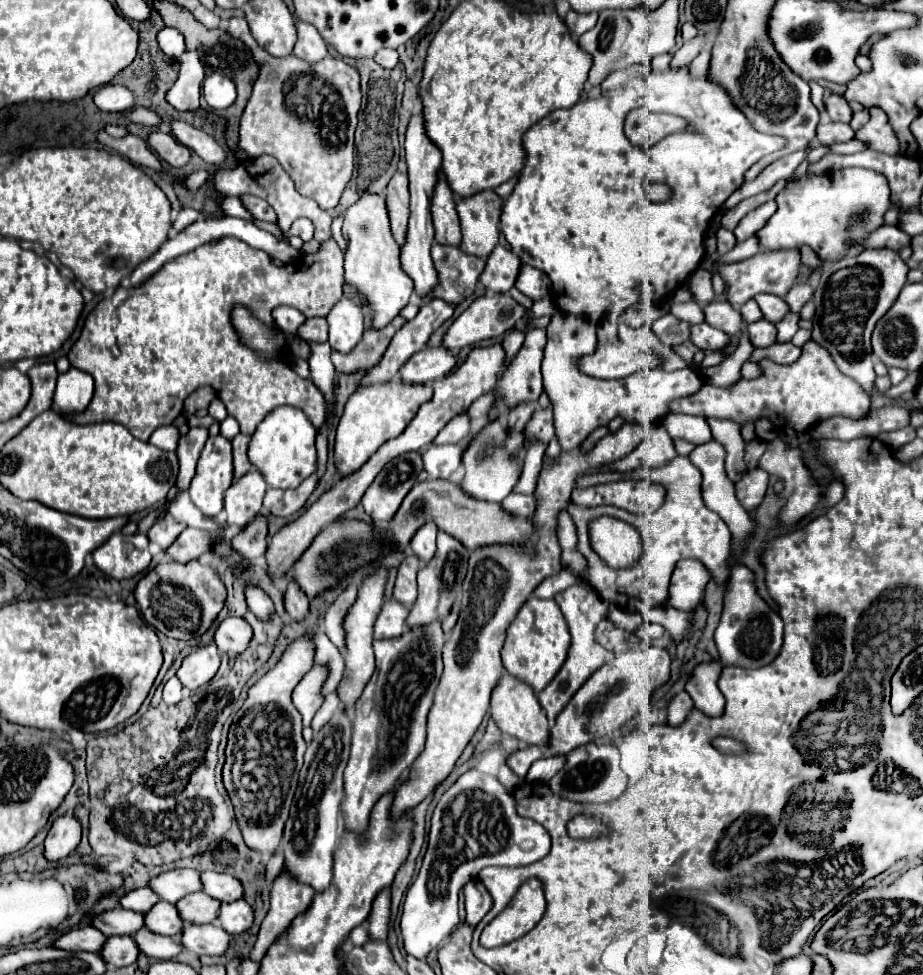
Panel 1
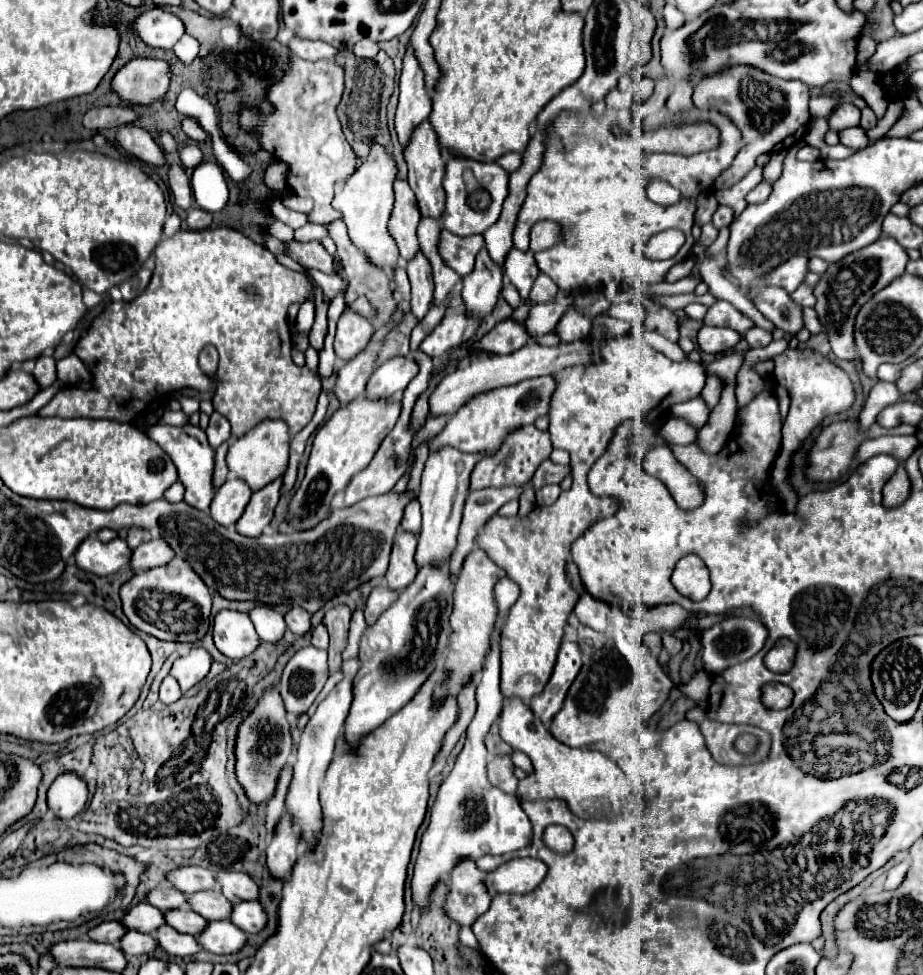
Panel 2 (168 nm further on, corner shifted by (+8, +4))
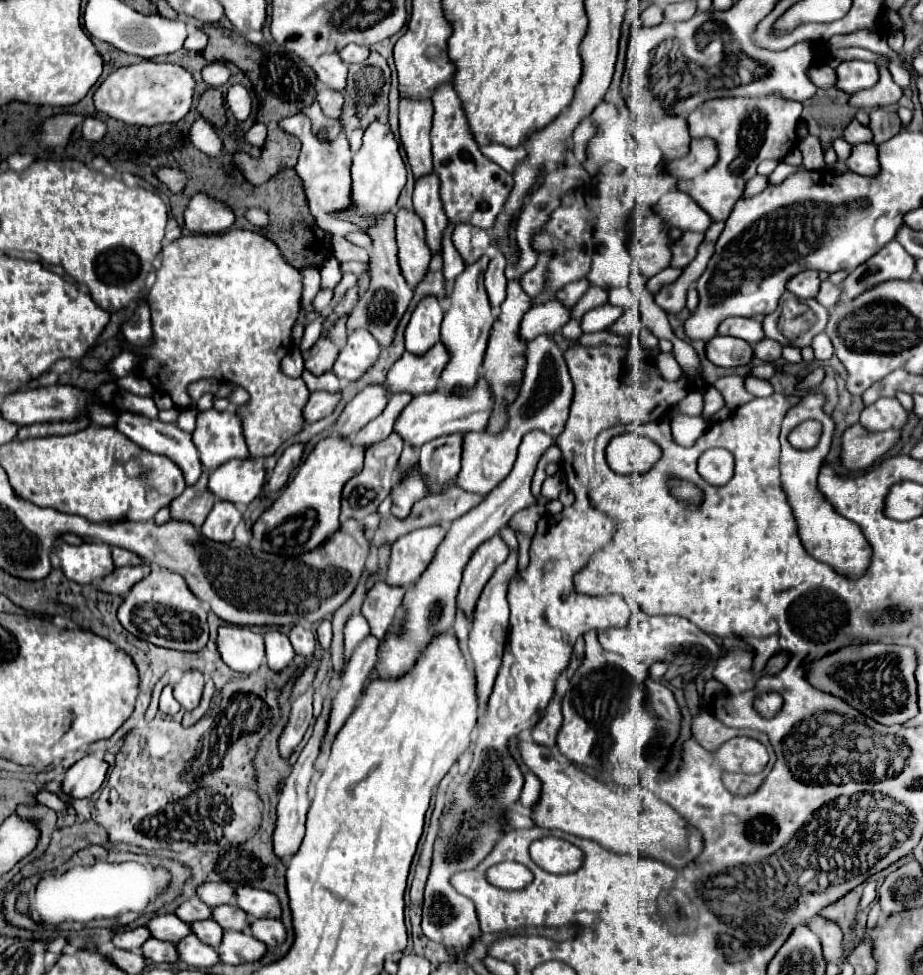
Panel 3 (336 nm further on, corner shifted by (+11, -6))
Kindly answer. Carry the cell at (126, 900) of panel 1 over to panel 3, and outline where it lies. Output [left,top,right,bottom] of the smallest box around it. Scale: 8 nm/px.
[173,898,211,922]

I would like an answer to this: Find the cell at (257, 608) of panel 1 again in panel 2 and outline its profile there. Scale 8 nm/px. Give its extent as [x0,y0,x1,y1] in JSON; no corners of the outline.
[250,604,286,644]

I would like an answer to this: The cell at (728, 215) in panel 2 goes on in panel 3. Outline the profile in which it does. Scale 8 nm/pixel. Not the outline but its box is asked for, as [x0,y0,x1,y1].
[655,222,723,314]

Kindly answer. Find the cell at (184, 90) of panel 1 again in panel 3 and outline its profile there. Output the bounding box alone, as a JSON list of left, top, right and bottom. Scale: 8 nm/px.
[185,30,207,52]

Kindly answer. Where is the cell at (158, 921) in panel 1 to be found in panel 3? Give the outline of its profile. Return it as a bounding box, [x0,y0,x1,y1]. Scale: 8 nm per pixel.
[189,918,223,948]

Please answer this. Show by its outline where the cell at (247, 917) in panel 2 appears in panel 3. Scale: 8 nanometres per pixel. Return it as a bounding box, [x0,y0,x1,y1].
[251,918,285,946]

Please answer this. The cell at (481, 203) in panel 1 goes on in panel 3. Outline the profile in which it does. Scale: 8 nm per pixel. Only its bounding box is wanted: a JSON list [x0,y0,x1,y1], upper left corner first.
[431,82,513,230]

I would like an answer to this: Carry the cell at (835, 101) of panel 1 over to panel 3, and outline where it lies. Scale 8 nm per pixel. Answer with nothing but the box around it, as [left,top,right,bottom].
[843,120,873,144]

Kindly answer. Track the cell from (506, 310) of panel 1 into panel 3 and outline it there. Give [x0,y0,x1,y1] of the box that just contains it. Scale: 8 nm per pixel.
[387,342,449,396]

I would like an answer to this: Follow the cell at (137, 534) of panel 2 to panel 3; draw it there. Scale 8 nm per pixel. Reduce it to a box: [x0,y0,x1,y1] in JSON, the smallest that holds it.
[111,546,141,566]

